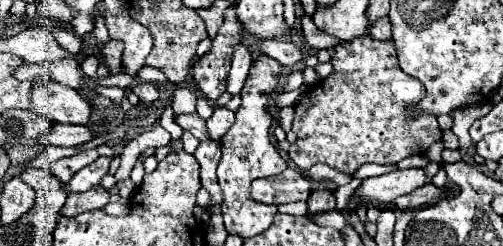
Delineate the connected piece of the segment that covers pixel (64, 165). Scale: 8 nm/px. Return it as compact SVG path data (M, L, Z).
M92 147L92 149L86 149L86 151L82 151L82 153L78 153L78 155L72 155L72 157L62 157L62 159L58 159L58 161L54 161L52 165L50 165L50 171L62 181L62 183L66 183L78 169L82 169L82 167L86 167L86 165L90 165L92 161L96 161L100 155L98 155L98 151Z

